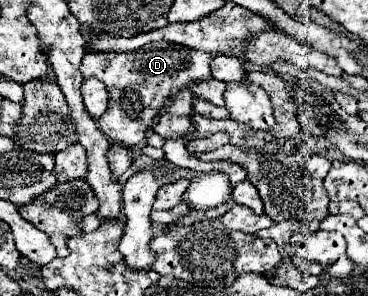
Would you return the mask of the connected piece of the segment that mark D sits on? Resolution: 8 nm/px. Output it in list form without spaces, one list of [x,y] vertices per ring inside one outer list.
[[[153,41],[137,51],[113,53],[113,51],[87,51],[81,63],[83,77],[97,77],[105,83],[109,93],[109,107],[99,119],[101,131],[117,143],[127,147],[145,141],[149,127],[155,123],[159,113],[169,103],[169,97],[187,89],[195,81],[211,79],[209,63],[215,55],[195,51],[189,47],[179,47],[169,41]]]

